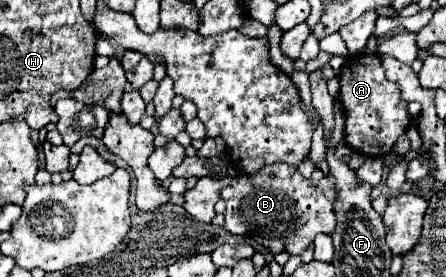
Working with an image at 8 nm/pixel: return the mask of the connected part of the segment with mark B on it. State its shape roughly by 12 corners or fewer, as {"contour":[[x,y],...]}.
{"contour":[[279,163],[223,189],[225,229],[299,255],[335,229],[335,185]]}

